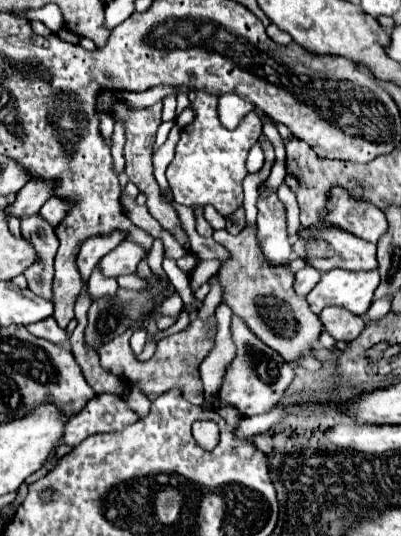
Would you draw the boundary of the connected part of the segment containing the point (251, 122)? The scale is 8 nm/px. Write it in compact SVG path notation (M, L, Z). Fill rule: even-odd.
M202 90L196 92L196 100L192 106L196 118L192 124L182 128L182 138L176 146L176 156L166 170L166 178L178 204L210 204L220 216L226 218L242 204L246 156L262 132L262 122L256 112L250 112L234 130L228 130L218 118L218 98Z

